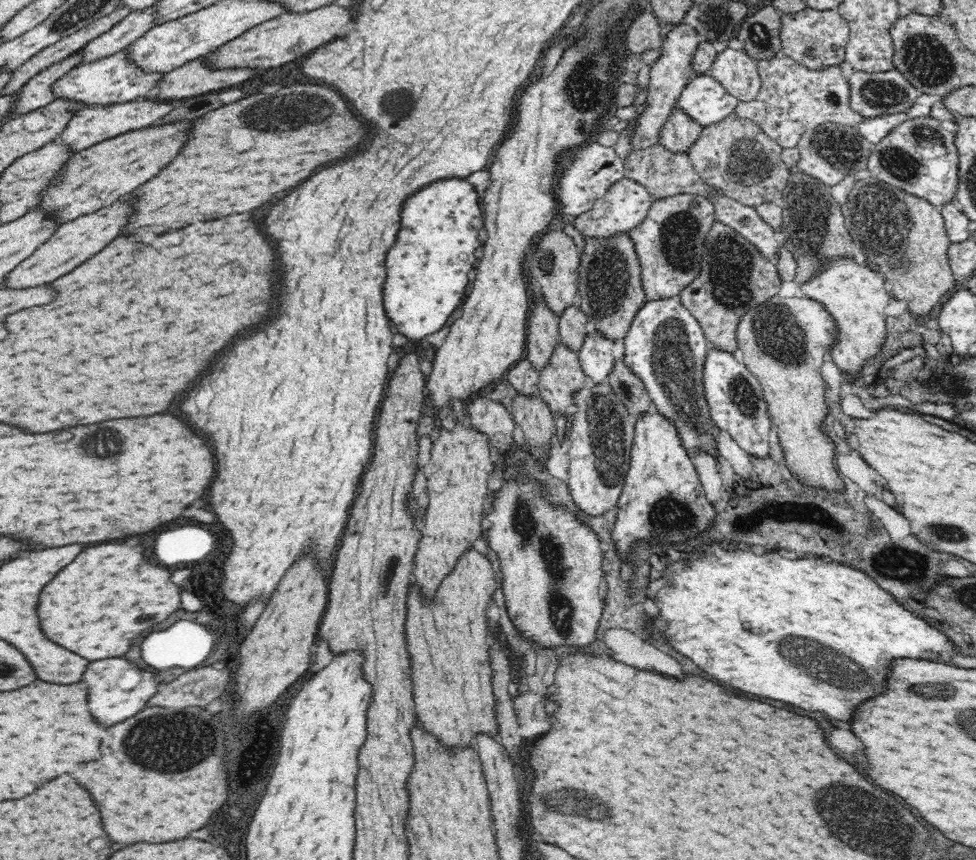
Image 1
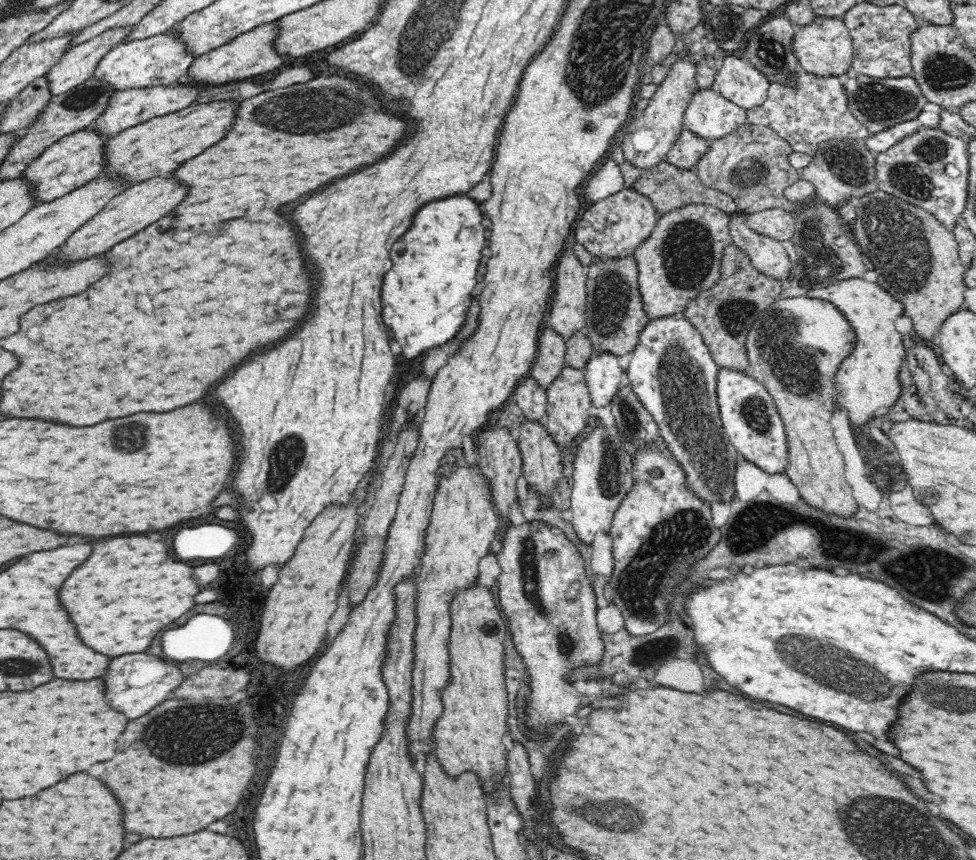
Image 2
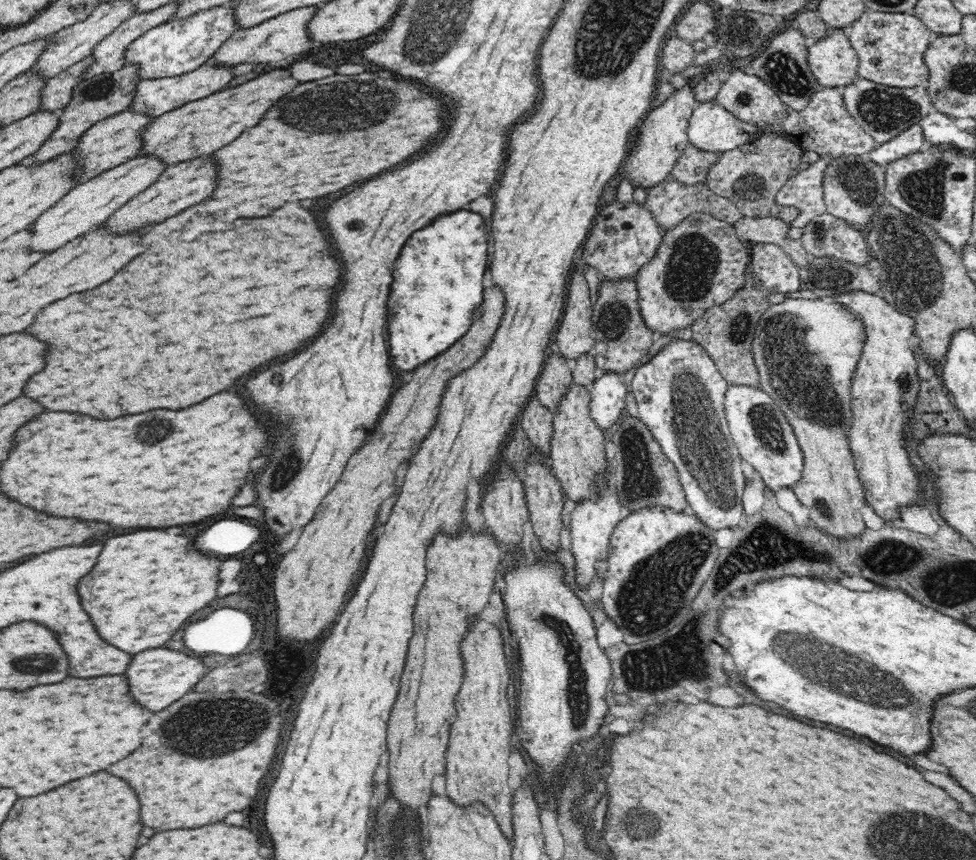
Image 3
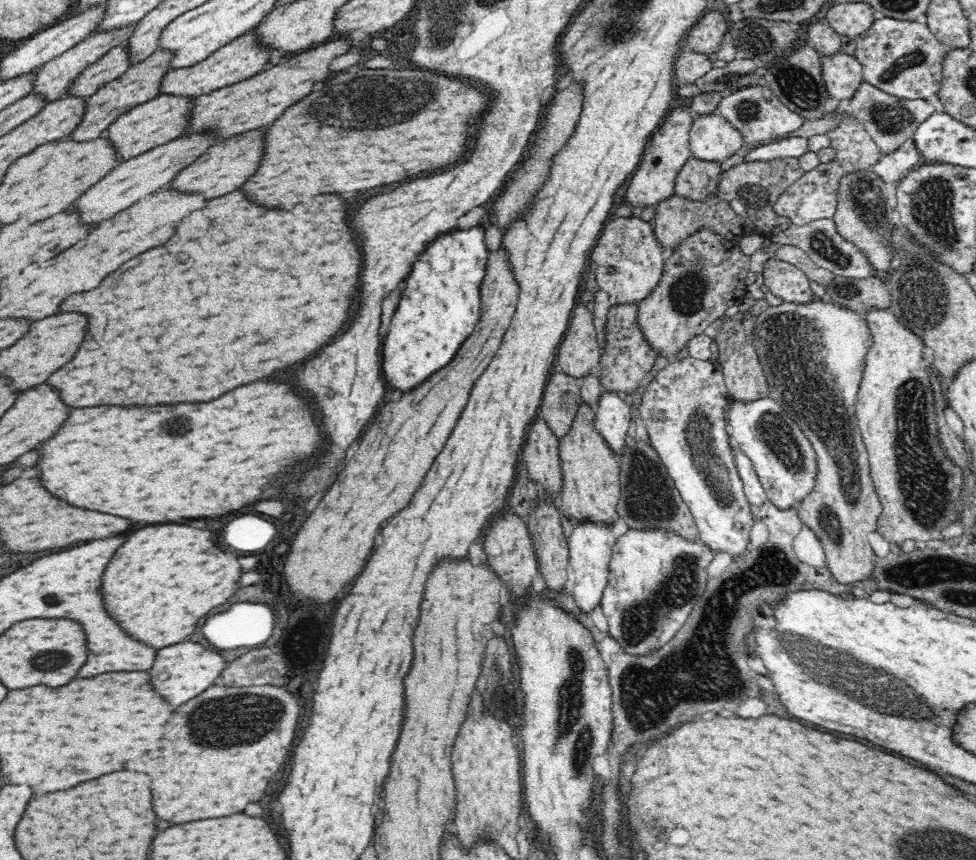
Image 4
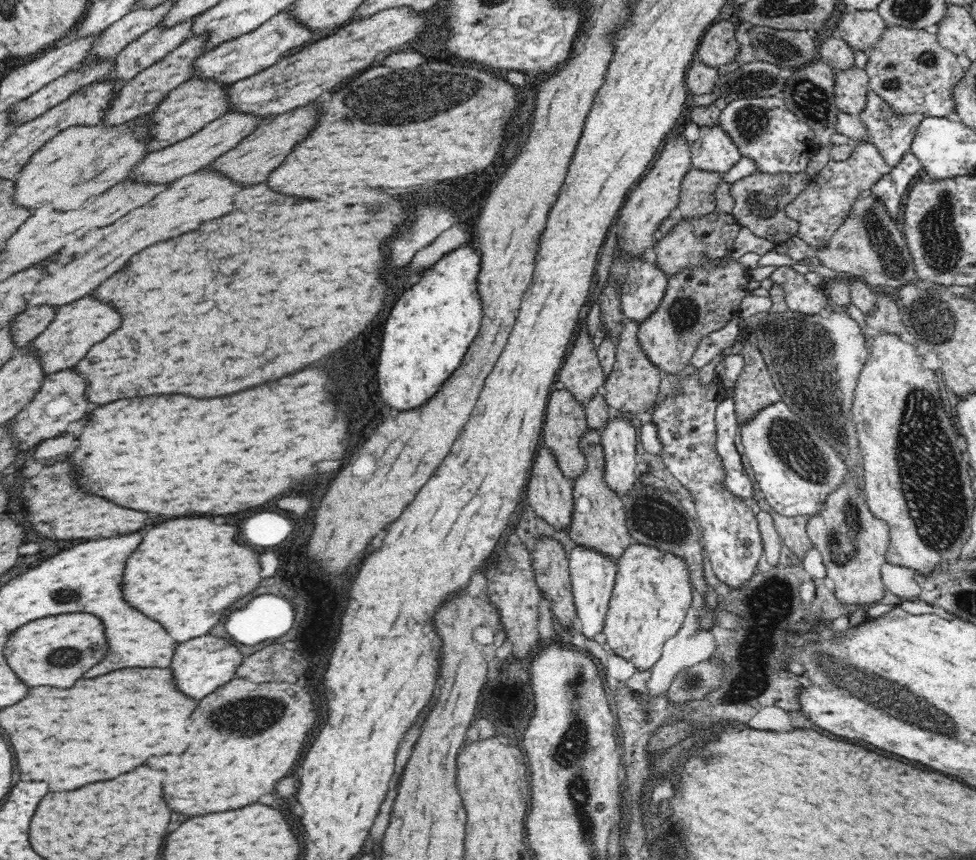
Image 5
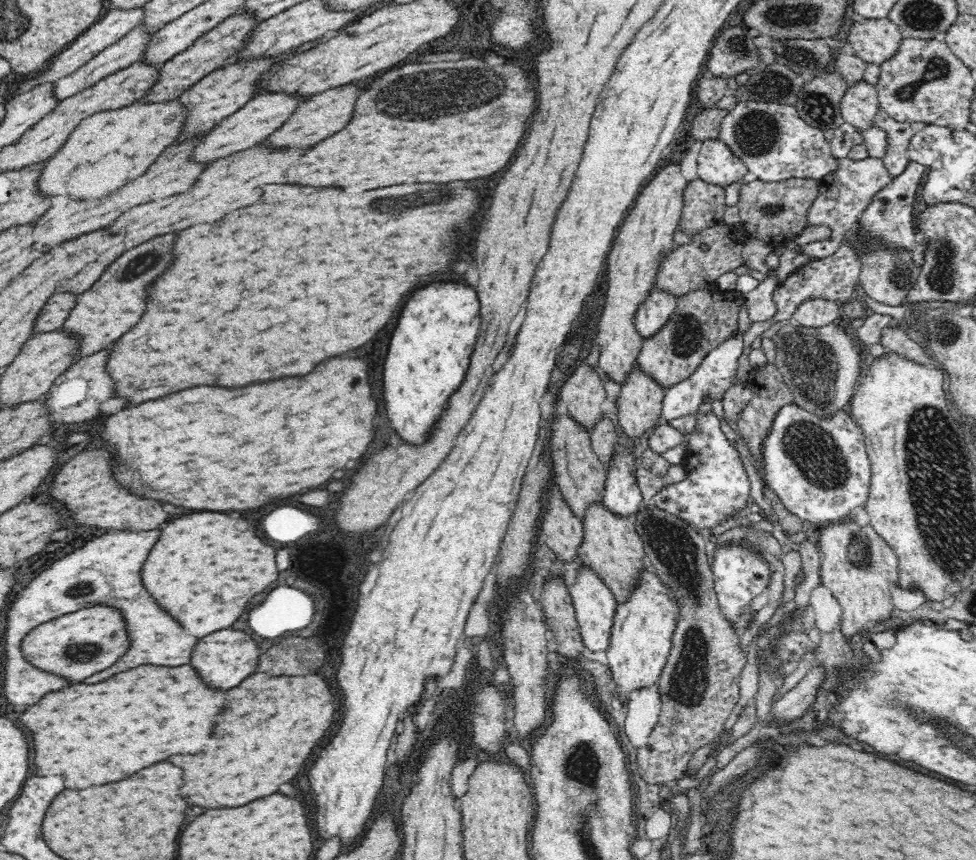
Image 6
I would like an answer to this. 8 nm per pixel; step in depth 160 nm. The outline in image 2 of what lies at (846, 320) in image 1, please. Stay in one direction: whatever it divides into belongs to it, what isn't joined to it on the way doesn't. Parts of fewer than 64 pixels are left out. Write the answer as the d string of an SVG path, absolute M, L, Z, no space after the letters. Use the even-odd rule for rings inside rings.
M863 278L832 282L824 289L808 290L805 296L831 302L848 319L856 335L852 352L843 358L834 374L837 388L835 400L845 408L851 426L865 428L868 420L884 415L900 396L898 370L906 358L906 351L894 320L903 314L903 304L888 294L878 282L869 282Z

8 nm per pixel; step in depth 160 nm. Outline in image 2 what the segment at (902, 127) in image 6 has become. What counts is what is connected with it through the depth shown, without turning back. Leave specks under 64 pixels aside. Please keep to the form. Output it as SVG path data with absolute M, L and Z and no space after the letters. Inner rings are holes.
M860 74L848 78L843 85L845 86L849 109L862 124L868 127L871 133L886 130L894 124L904 122L904 120L916 119L918 114L922 112L924 104L928 101L921 93L920 87L913 76L872 78Z

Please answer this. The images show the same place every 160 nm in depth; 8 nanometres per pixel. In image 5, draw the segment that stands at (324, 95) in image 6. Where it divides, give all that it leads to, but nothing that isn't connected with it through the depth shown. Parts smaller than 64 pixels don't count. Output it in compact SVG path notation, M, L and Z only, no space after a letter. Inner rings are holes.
M310 102L308 108L298 107L284 114L274 115L262 119L260 124L238 142L238 146L228 150L226 154L222 154L216 158L214 162L205 165L206 171L214 171L214 173L222 172L222 177L228 176L234 182L240 184L258 184L264 182L264 178L276 168L280 166L280 162L290 154L290 150L304 140L304 136L308 134L308 130L312 130L312 126L316 124L316 106L314 102Z

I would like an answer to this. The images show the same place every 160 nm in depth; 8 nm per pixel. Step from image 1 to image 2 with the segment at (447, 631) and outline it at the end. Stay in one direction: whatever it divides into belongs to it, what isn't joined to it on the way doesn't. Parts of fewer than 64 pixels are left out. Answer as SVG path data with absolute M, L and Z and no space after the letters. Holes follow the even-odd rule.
M479 574L476 576L476 580L470 584L470 586L466 586L466 588L460 588L460 590L456 590L454 592L454 596L452 596L452 600L450 602L450 634L448 634L448 670L449 670L449 678L448 678L448 686L446 686L441 691L441 702L442 707L444 707L444 711L440 714L440 717L434 722L434 726L432 726L432 738L434 738L434 744L436 744L436 756L438 756L438 762L443 766L443 769L450 774L450 776L456 776L456 774L462 774L464 770L473 770L481 780L482 788L485 792L488 790L492 790L492 786L496 784L496 780L502 782L502 780L507 781L505 766L507 765L507 750L502 743L502 736L504 736L504 732L506 732L506 718L508 718L508 700L507 700L507 690L504 684L504 666L502 665L502 654L504 654L504 636L506 636L506 625L504 624L504 620L502 616L500 616L500 612L498 612L498 606L496 606L496 600L494 600L494 594L490 591L490 587L486 587L483 583L479 581Z

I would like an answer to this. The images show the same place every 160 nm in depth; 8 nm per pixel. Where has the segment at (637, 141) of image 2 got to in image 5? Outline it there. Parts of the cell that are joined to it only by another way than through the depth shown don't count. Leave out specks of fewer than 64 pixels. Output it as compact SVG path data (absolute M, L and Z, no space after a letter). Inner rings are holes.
M676 131L672 136L668 136L662 151L658 153L658 158L654 159L653 167L640 178L637 187L630 190L619 211L614 226L618 231L617 242L621 244L621 250L631 254L644 254L646 248L654 246L657 240L652 233L656 232L662 220L670 217L670 212L678 205L682 178L690 170L690 165L690 145L683 132Z

